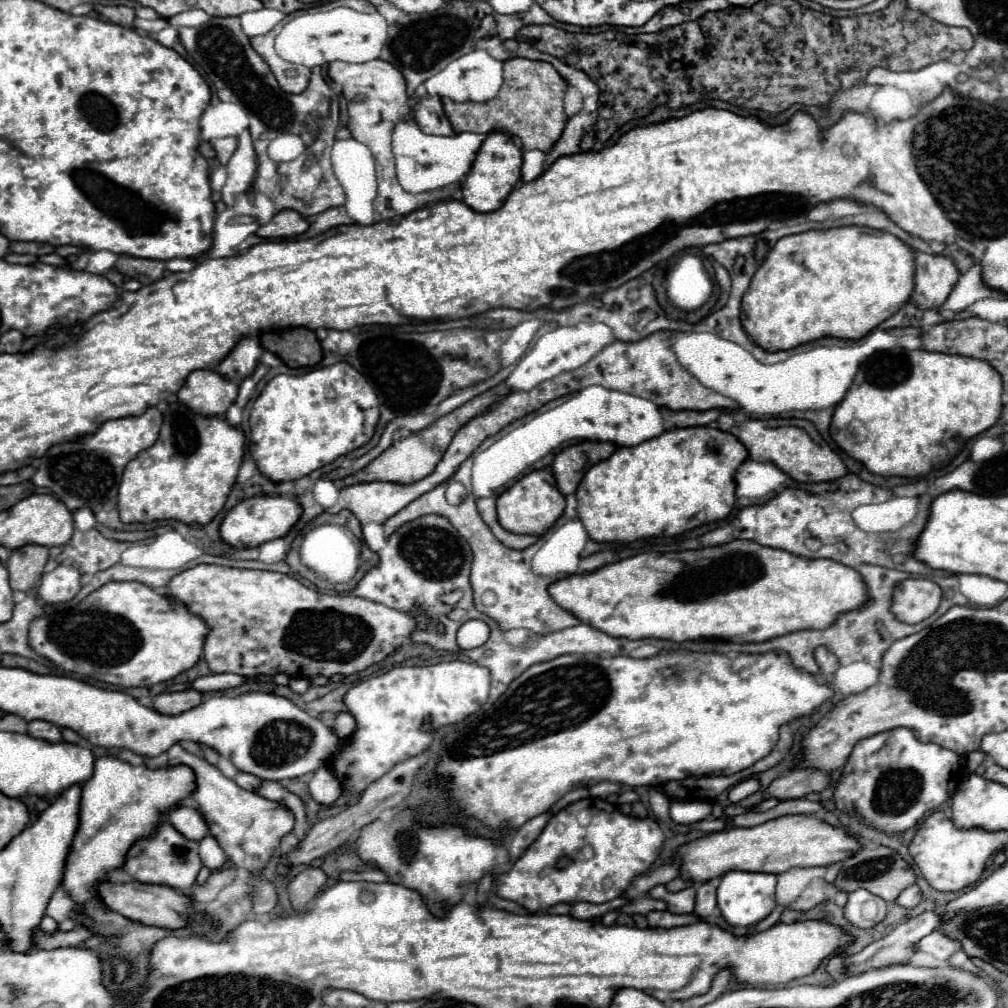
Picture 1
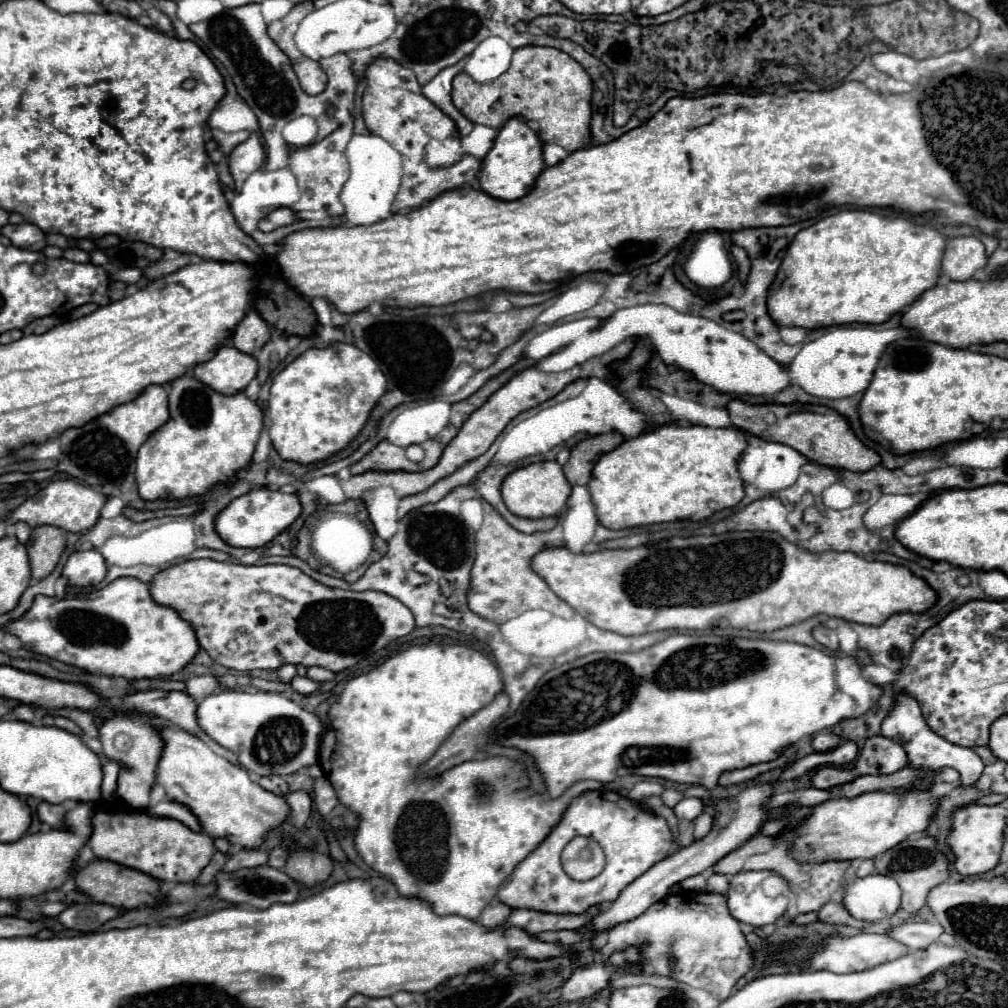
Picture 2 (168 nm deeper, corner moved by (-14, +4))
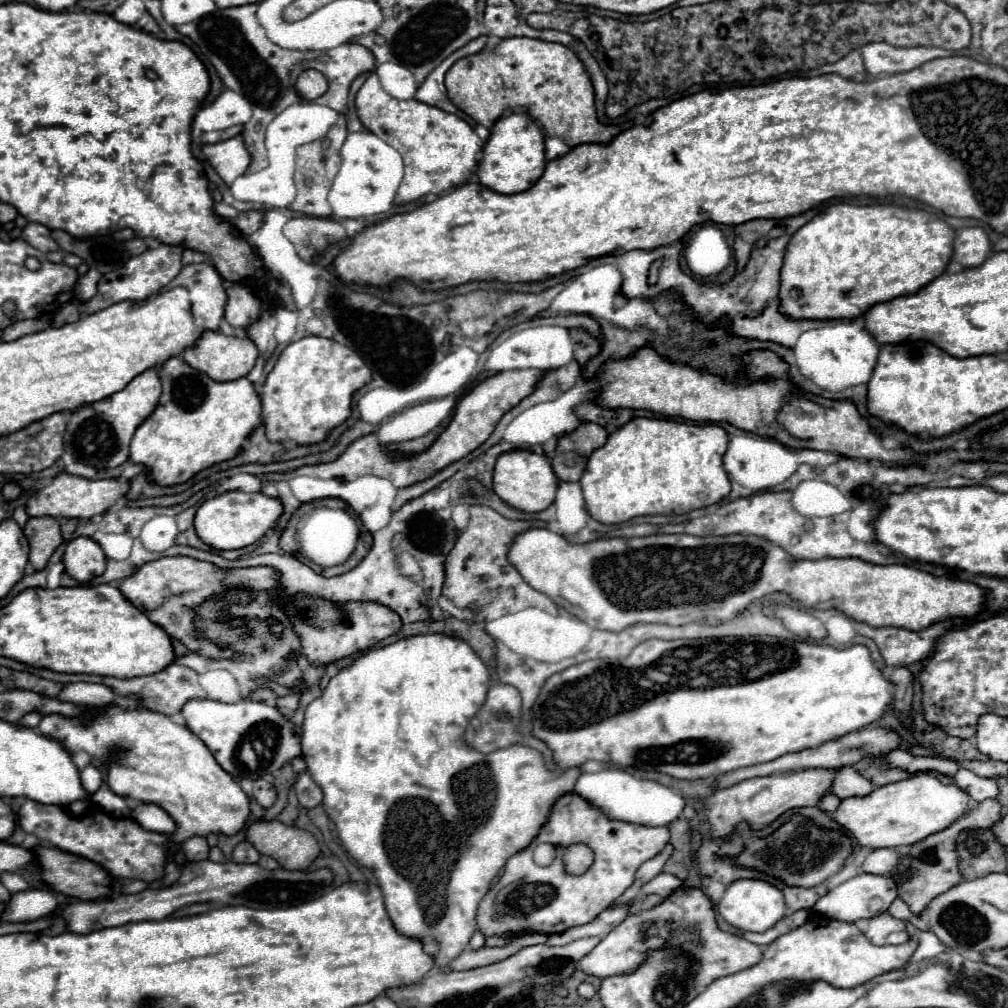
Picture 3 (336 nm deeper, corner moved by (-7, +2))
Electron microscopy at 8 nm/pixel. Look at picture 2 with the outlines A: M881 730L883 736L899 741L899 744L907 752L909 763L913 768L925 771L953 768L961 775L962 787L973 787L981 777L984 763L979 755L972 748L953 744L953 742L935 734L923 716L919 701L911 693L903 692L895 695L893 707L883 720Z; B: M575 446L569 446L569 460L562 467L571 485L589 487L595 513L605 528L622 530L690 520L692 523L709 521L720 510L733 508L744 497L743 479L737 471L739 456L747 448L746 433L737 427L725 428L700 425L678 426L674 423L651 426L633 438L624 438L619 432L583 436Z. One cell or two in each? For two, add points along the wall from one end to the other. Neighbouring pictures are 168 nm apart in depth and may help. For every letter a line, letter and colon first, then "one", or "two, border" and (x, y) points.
A: one
B: two, border (626, 439), (598, 458), (591, 470), (588, 484)

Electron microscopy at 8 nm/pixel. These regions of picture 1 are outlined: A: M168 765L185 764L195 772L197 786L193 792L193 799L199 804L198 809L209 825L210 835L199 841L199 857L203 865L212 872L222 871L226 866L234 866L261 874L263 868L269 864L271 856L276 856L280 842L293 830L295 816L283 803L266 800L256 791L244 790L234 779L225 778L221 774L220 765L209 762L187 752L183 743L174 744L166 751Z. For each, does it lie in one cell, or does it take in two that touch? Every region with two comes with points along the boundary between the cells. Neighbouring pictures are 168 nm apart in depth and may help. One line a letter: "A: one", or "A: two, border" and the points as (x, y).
A: two, border (210, 835), (216, 839), (229, 863)

